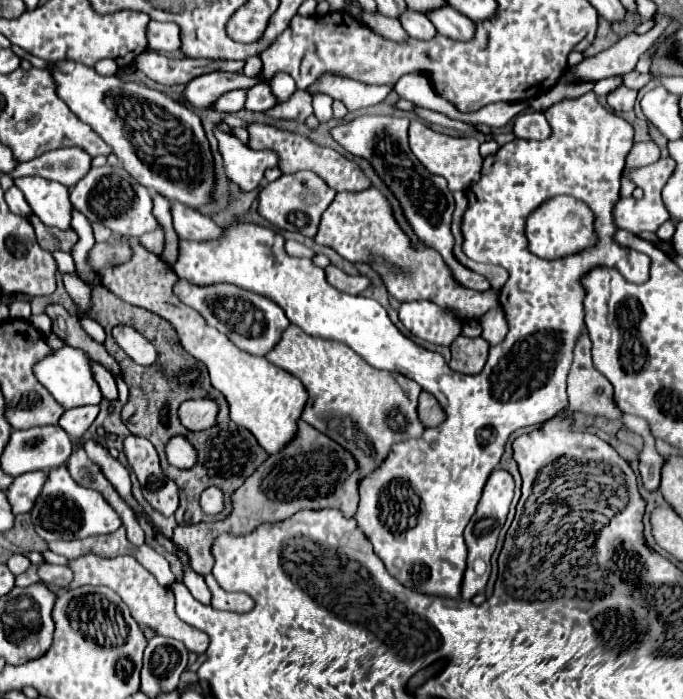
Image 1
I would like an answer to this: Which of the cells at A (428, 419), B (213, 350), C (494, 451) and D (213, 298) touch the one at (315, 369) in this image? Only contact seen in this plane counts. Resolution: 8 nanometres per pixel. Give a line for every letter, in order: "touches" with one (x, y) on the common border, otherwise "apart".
A: touches (417, 411)
B: touches (293, 376)
C: touches (359, 355)
D: touches (278, 340)

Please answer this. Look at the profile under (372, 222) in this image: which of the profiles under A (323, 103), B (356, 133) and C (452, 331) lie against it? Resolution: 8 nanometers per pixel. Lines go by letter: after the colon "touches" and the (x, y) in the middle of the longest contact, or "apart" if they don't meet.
A: apart
B: touches (451, 271)
C: touches (436, 304)

